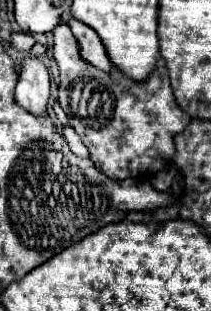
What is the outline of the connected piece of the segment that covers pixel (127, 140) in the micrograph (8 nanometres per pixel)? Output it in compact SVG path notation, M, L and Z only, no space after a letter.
M64 22L54 28L54 60L60 68L58 102L98 170L112 180L126 180L146 174L150 164L152 174L172 164L174 136L190 124L190 116L176 104L162 60L158 62L162 68L156 68L150 80L140 84L118 70L102 72L80 56L78 40Z

